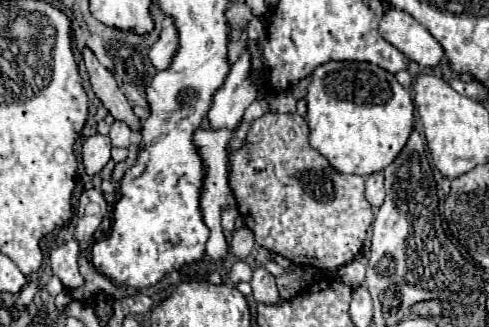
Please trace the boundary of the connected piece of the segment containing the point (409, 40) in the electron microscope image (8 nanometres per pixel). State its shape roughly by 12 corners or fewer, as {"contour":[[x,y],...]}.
{"contour":[[391,8],[379,32],[409,60],[435,68],[445,54],[429,30]]}

